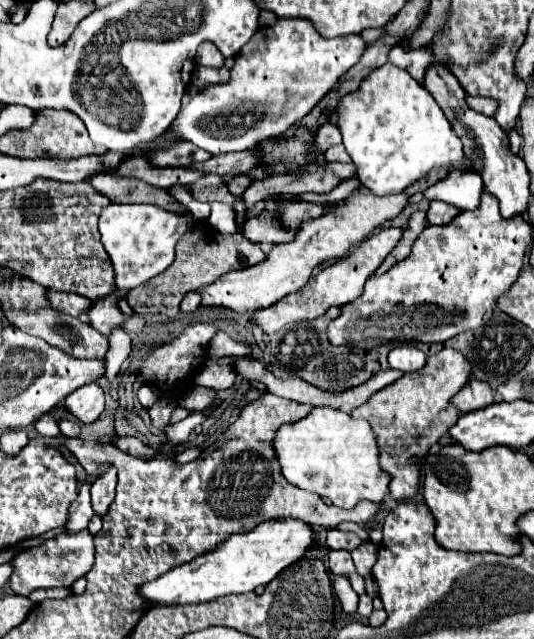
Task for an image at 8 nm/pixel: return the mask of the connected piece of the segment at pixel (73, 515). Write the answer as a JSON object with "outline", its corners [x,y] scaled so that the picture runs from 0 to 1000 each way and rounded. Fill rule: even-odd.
{"outline":[[[154,759],[146,768],[146,778],[139,781],[139,787],[131,787],[131,806],[127,806],[127,818],[124,818],[124,834],[146,834],[154,828],[165,825],[169,812],[172,812],[176,800],[169,790],[169,759]]]}

